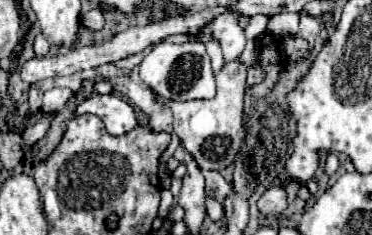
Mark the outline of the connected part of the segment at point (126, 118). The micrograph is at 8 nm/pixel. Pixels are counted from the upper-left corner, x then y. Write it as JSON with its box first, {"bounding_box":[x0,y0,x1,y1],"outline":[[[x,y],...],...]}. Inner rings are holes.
{"bounding_box":[73,94,137,136],"outline":[[[95,94],[93,98],[81,102],[75,108],[73,118],[87,113],[99,116],[111,136],[129,134],[137,126],[133,108],[127,102],[123,102],[121,98],[111,96],[111,94],[105,94],[105,96]]]}

